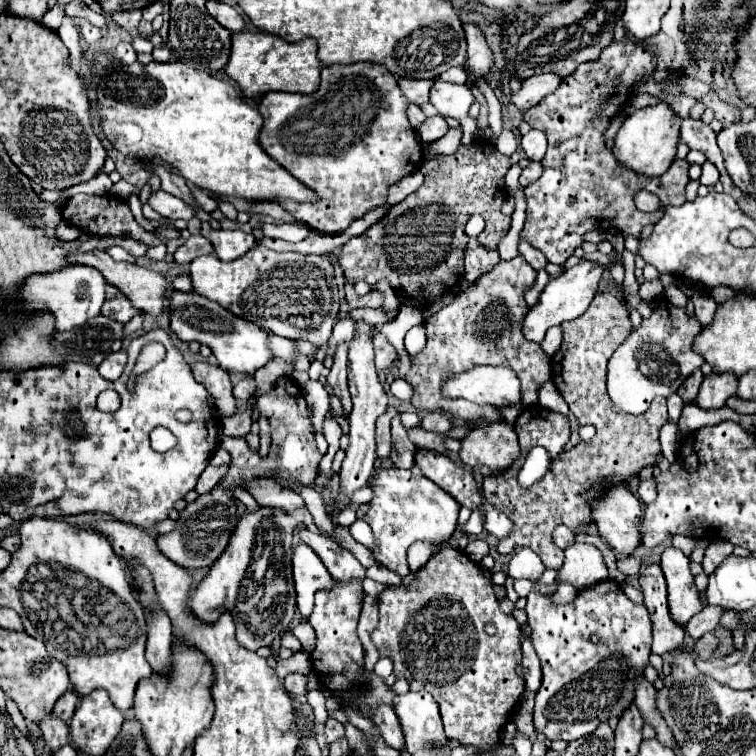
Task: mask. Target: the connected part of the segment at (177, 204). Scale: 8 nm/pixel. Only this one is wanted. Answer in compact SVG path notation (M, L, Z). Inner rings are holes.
M155 192L149 198L149 204L153 210L157 210L163 218L167 220L191 220L195 216L195 210L191 206L187 206L183 200L167 194L167 192Z

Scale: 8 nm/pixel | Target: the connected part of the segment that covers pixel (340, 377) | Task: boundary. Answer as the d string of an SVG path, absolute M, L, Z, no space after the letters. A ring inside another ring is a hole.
M341 344L335 352L335 362L327 374L327 384L333 388L335 396L343 404L343 418L349 420L353 404L351 404L351 396L347 390L347 344Z

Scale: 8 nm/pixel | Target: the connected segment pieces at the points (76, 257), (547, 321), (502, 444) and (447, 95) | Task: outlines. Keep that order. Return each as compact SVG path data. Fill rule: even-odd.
M73 250L67 254L67 264L69 266L75 266L75 264L81 264L81 266L91 266L95 270L99 270L103 274L103 278L113 284L115 288L121 290L121 294L125 294L131 304L145 312L145 314L153 314L153 316L159 316L161 310L163 310L163 304L165 304L165 286L167 286L167 280L149 270L149 268L143 268L143 266L137 266L137 264L127 264L127 262L115 262L105 250L91 250L91 252L79 252L79 250Z
M581 260L579 266L567 270L559 278L551 278L549 284L543 288L543 292L539 294L537 304L533 308L529 308L529 312L523 318L521 330L525 332L525 338L531 342L541 342L545 338L545 332L551 326L579 318L589 308L589 304L597 292L597 284L601 280L601 274L603 274L603 266L599 266L595 262Z
M491 422L487 428L475 428L461 440L459 458L469 468L489 466L507 470L521 456L517 434L507 422Z
M435 80L429 102L435 106L441 116L451 116L459 120L463 130L463 140L461 140L463 144L477 140L477 122L469 116L469 108L475 102L469 86Z

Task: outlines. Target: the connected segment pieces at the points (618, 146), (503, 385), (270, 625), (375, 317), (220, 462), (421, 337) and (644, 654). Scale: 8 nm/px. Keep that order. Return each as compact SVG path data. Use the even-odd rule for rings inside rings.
M655 104L649 108L641 108L633 112L617 132L613 150L615 158L639 174L661 176L669 170L669 166L675 160L679 144L679 128L681 128L681 118L673 112L669 104Z
M477 366L467 372L453 374L441 384L441 394L445 398L463 398L475 404L521 404L517 376L513 370L501 366Z
M261 508L247 510L229 538L229 546L209 568L209 574L201 580L197 590L187 600L189 610L205 624L217 622L227 610L237 626L237 642L249 650L271 646L281 636L295 614L295 586L291 572L291 544L293 530L301 522L311 522L307 508L293 512Z
M357 308L357 310L351 312L351 318L353 318L353 320L365 320L367 324L375 326L375 324L391 322L397 314L399 314L399 308L397 308L397 310L391 310L389 314L385 314L381 308L377 308L377 310L373 310L373 308Z
M217 448L213 454L211 454L211 458L209 458L209 464L211 466L231 466L231 456L223 450L223 448Z
M423 324L413 326L407 332L407 336L405 336L405 348L407 348L407 352L411 356L417 354L417 352L421 352L425 348L425 328L423 328Z
M615 580L599 582L591 588L585 588L577 594L571 604L555 606L551 596L543 596L539 592L531 592L527 596L527 616L533 628L533 648L541 660L543 668L543 684L535 698L533 722L537 732L541 732L549 740L577 740L585 734L591 734L601 722L607 722L609 716L619 716L631 702L635 694L635 674L643 672L649 662L651 652L651 618L649 612L633 604L621 586ZM597 634L601 644L593 644L589 636Z

